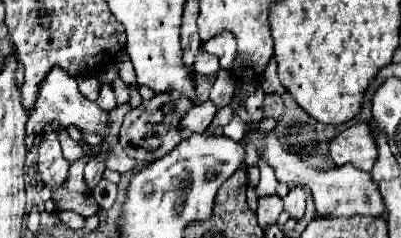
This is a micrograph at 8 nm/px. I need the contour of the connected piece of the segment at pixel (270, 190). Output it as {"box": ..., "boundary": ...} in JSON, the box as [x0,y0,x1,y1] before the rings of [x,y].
{"box":[255,159,277,197],"boundary":[[[260,159],[257,167],[261,169],[261,181],[259,181],[259,185],[255,187],[257,195],[259,195],[259,197],[263,197],[263,195],[273,195],[275,189],[277,189],[277,177],[275,177],[271,165],[269,165],[265,159]]]}

